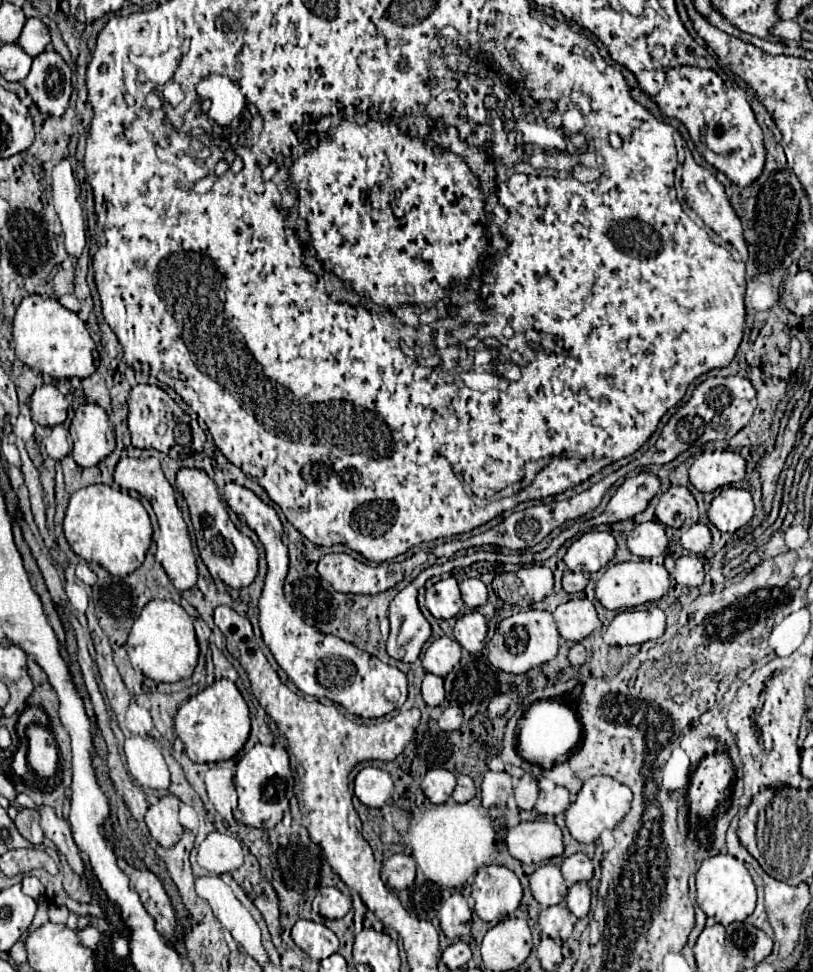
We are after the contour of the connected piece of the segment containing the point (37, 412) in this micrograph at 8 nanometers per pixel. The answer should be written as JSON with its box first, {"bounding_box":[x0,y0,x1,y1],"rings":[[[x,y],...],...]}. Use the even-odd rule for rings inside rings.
{"bounding_box":[30,384,70,426],"rings":[[[46,384],[34,390],[32,402],[30,402],[30,414],[32,420],[40,426],[58,426],[66,420],[70,402],[64,394],[58,392],[56,386]]]}

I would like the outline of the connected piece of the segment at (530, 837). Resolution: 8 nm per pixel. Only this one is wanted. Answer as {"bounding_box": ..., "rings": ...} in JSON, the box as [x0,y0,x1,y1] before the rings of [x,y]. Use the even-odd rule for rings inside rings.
{"bounding_box":[506,822,564,864],"rings":[[[520,822],[506,834],[508,852],[522,864],[540,864],[564,854],[562,830],[554,822]]]}

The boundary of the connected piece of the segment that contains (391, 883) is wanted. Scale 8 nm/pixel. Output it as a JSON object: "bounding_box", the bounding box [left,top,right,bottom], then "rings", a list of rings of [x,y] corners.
{"bounding_box":[382,854,416,890],"rings":[[[394,854],[386,860],[382,874],[386,876],[386,886],[392,890],[404,890],[414,882],[416,864],[408,854]]]}

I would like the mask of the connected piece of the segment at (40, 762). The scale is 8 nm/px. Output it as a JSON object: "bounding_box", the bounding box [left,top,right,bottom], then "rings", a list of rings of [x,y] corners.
{"bounding_box":[26,724,58,778],"rings":[[[38,724],[26,728],[28,736],[28,754],[26,760],[30,770],[40,778],[50,778],[58,770],[58,744],[54,734]]]}

